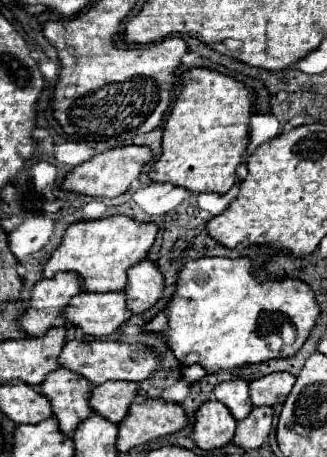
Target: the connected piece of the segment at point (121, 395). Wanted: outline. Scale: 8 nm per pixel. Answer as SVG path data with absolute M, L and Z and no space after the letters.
M108 382L94 386L90 406L110 422L122 422L140 390L138 382Z

